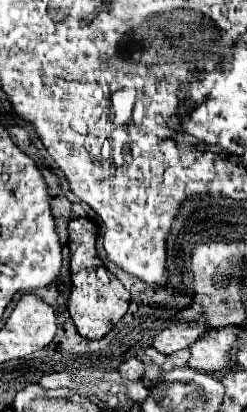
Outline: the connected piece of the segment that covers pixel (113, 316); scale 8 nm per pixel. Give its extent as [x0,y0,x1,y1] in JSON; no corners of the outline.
[68,288,130,340]

